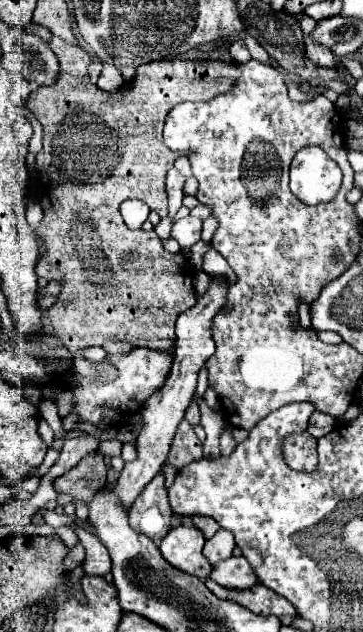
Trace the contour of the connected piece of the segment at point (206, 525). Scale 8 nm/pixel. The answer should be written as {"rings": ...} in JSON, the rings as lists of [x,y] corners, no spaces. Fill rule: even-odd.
{"rings":[[[196,515],[196,517],[192,517],[194,519],[194,523],[196,523],[196,527],[204,533],[204,537],[206,539],[210,539],[218,529],[220,529],[220,525],[214,521],[214,519],[210,519],[210,517],[202,517],[202,515]]]}

